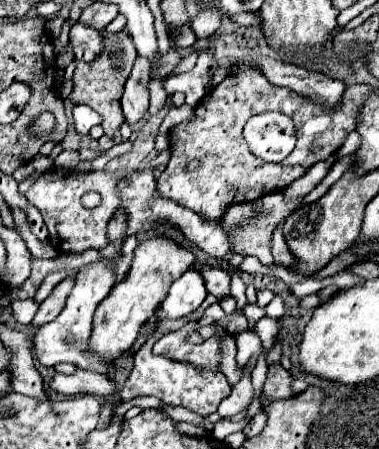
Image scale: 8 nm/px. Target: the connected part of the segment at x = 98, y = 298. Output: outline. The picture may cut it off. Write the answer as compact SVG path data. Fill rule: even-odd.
M93 262L93 264L85 266L79 272L77 282L75 282L61 314L53 322L41 326L35 334L35 338L33 338L35 360L37 360L39 366L49 368L49 366L55 366L57 362L71 362L77 368L93 370L93 372L99 372L99 374L109 374L109 372L117 370L115 364L105 364L101 358L91 354L89 346L87 346L87 340L89 340L89 334L91 334L93 312L95 312L98 304L111 292L113 286L115 286L113 266L109 266L105 262Z

